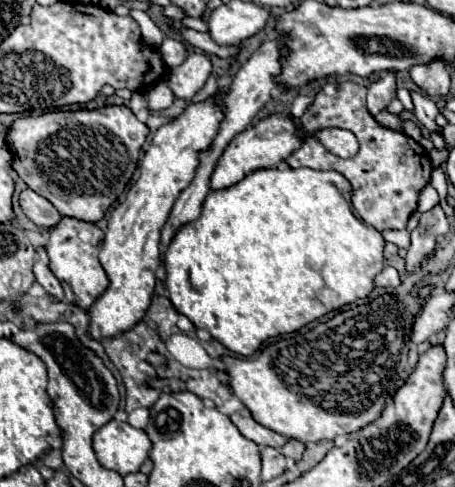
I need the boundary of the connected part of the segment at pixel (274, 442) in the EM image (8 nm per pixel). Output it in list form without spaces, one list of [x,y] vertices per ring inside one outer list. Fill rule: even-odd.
[[[243,409],[243,411],[239,411],[239,413],[233,413],[233,415],[231,415],[231,421],[237,425],[237,429],[239,429],[247,439],[251,439],[251,441],[255,441],[255,443],[259,443],[259,445],[267,445],[267,447],[281,449],[283,443],[287,443],[287,437],[283,437],[283,435],[279,435],[279,433],[275,433],[275,431],[263,427],[263,425],[259,425],[259,423],[251,417],[251,413],[249,413],[247,409]]]

